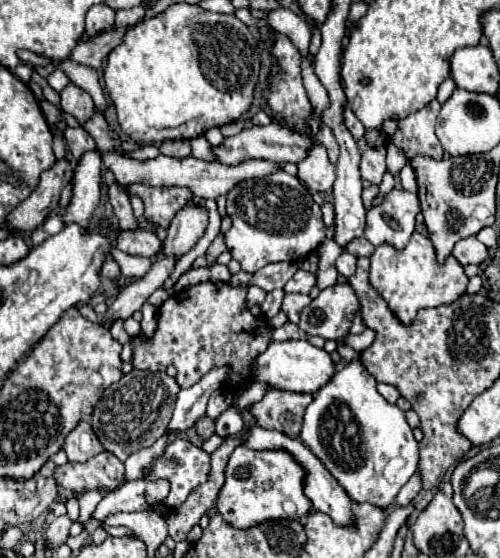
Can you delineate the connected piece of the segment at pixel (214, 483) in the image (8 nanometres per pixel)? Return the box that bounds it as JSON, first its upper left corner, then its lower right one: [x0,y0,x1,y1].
[168,436,246,542]

